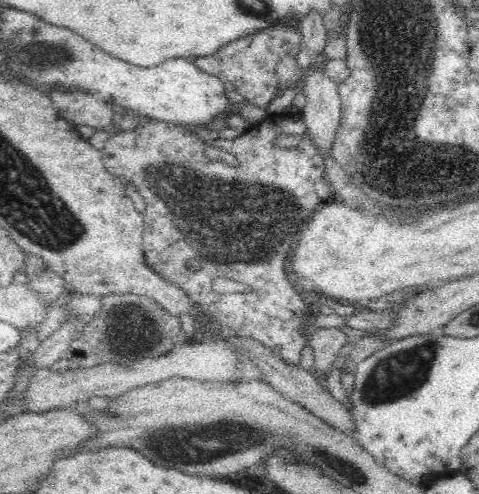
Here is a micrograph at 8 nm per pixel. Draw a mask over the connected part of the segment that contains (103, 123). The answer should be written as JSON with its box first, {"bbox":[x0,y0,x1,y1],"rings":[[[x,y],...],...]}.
{"bbox":[45,89,117,131],"rings":[[[57,89],[45,90],[51,98],[51,104],[65,120],[73,124],[89,125],[96,131],[105,131],[114,126],[114,114],[117,107],[110,99],[91,92],[80,90],[62,92]]]}

